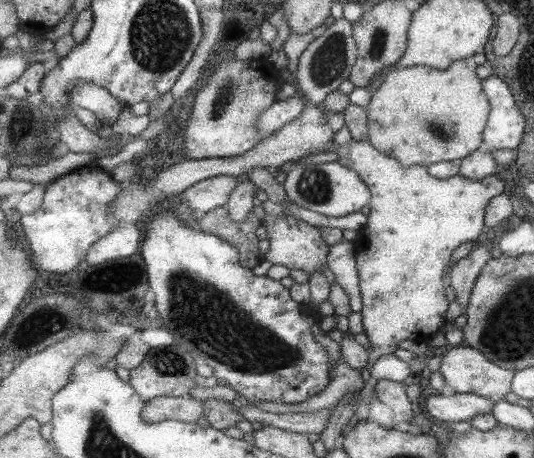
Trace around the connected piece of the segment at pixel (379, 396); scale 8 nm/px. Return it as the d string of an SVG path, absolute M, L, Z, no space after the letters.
M379 379L373 385L373 394L377 401L387 405L391 410L391 421L393 424L399 422L409 423L412 413L412 406L407 399L406 383L396 383L387 381L387 379Z

